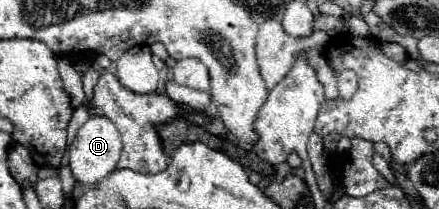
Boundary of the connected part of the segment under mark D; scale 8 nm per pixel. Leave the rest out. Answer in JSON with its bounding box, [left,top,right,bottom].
[69,116,121,184]

